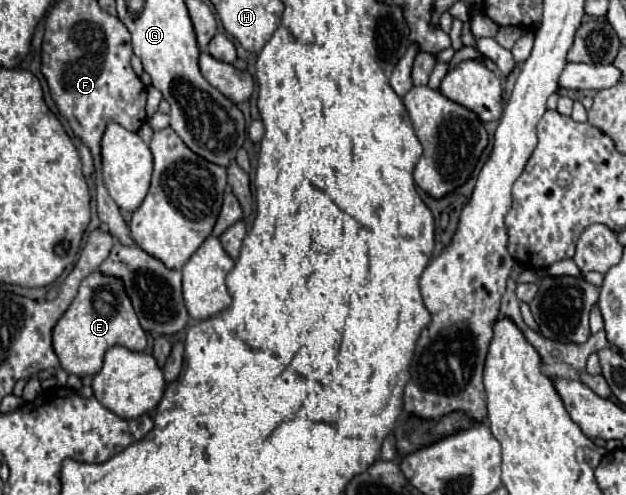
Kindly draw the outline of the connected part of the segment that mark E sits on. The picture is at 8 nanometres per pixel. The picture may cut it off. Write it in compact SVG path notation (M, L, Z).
M96 270L80 282L80 290L76 298L72 300L70 308L64 312L64 316L54 326L52 346L60 358L60 366L68 374L94 376L102 368L106 350L116 344L126 346L128 350L144 350L148 344L148 338L124 290L122 278L108 276Z

